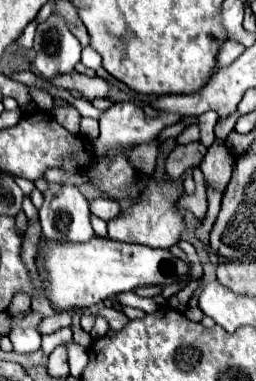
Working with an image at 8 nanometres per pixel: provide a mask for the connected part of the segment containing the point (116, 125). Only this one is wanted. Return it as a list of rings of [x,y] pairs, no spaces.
[[[116,103],[114,107],[110,107],[108,111],[102,113],[100,117],[100,137],[94,141],[94,155],[102,157],[108,149],[112,147],[138,147],[138,145],[148,145],[152,141],[158,139],[158,135],[162,133],[162,129],[178,123],[182,119],[182,115],[178,113],[168,113],[168,111],[158,111],[158,117],[146,117],[144,111],[140,107],[136,107],[134,103]]]

